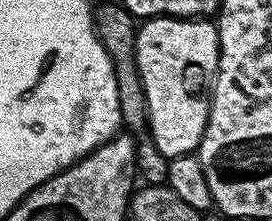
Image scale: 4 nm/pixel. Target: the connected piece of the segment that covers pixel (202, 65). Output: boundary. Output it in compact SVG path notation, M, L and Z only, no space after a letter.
M162 16L161 18L153 18L152 20L144 20L138 25L135 33L135 53L137 54L137 66L141 74L141 82L145 90L145 98L147 99L147 124L149 132L151 128L150 143L157 150L161 150L161 154L165 157L172 156L190 156L198 149L203 131L207 125L209 118L209 110L211 109L211 98L209 89L212 87L215 72L219 69L219 30L218 27L210 19L200 18L198 20L182 20L181 18L169 18Z

